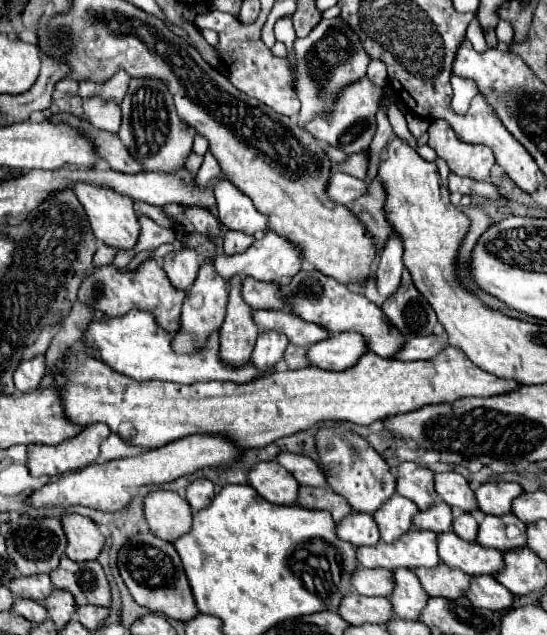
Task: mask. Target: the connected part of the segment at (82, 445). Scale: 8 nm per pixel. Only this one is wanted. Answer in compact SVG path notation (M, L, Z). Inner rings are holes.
M107 424L87 426L79 436L61 444L35 444L27 448L27 468L31 476L63 476L71 470L85 468L99 456L101 442L111 434Z

